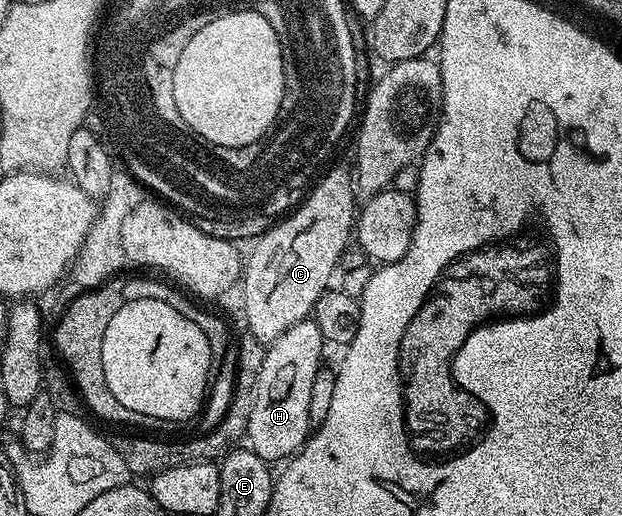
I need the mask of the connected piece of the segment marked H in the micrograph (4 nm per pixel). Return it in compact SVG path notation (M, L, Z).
M307 320L292 324L288 332L265 347L263 364L255 377L253 402L244 438L248 449L267 464L281 463L297 454L312 433L308 403L312 396L312 380L316 380L316 372L323 365L322 346L324 339L320 328L314 321Z

